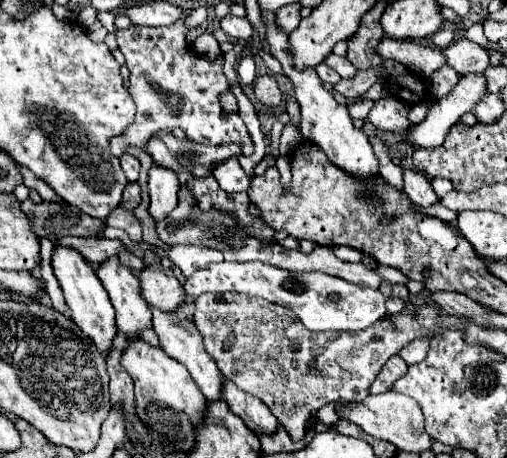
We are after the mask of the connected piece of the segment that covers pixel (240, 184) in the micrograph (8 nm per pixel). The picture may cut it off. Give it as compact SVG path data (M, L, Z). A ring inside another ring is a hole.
M230 158L230 162L222 162L222 166L218 166L212 176L218 178L220 188L227 193L248 192L252 182L252 178L242 170L236 158Z

